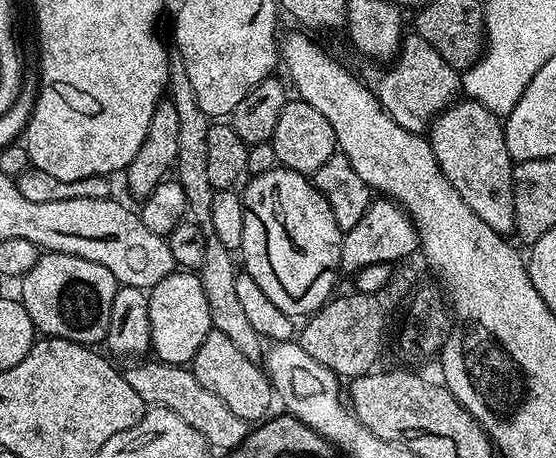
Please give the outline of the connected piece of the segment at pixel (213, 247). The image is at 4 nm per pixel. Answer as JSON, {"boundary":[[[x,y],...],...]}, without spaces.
{"boundary":[[[170,48],[167,55],[169,65],[168,94],[169,101],[174,105],[177,117],[180,118],[180,140],[178,142],[178,157],[175,166],[175,178],[185,191],[188,201],[190,220],[197,223],[201,229],[203,239],[206,241],[205,261],[202,263],[199,276],[202,289],[205,290],[205,299],[209,304],[210,321],[212,328],[228,337],[246,359],[259,363],[265,355],[265,343],[253,325],[246,318],[246,312],[239,304],[236,287],[237,268],[233,265],[232,252],[225,249],[225,245],[213,233],[213,221],[210,220],[210,206],[213,201],[214,188],[209,185],[208,166],[206,164],[206,142],[208,129],[211,124],[210,116],[197,105],[193,85],[190,84],[189,73],[185,70],[185,61],[179,50]]]}

